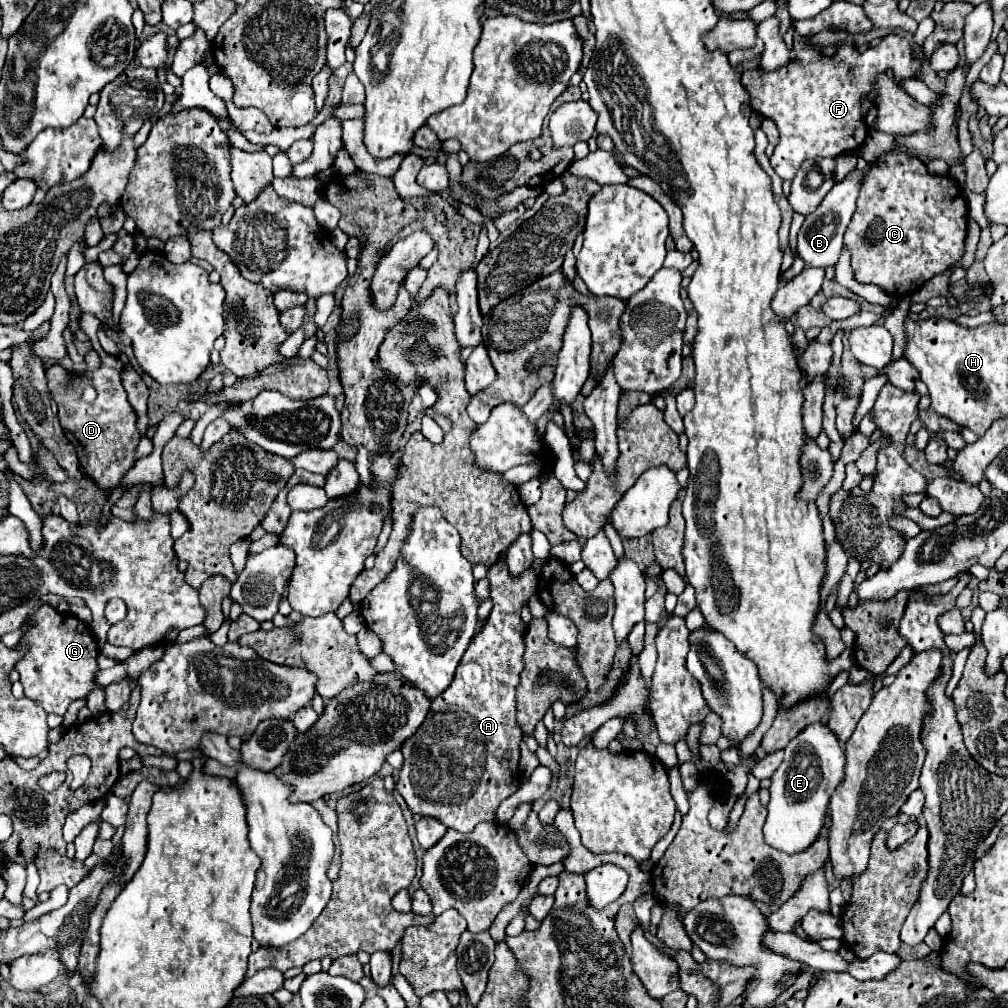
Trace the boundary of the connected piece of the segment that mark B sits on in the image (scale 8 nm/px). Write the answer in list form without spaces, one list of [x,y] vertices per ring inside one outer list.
[[[868,164],[864,170],[854,170],[850,172],[842,182],[838,182],[828,194],[826,198],[820,202],[820,206],[814,210],[814,214],[808,214],[800,232],[798,232],[798,254],[800,258],[804,258],[804,262],[808,266],[834,266],[840,258],[840,250],[842,250],[842,238],[844,232],[852,220],[852,214],[856,210],[856,200],[860,194],[860,188],[866,180],[866,172],[874,166]]]

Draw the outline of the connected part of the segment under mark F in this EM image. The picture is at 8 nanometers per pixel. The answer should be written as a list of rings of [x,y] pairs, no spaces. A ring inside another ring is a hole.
[[[888,34],[880,40],[878,46],[868,48],[864,52],[858,52],[852,46],[838,46],[836,56],[824,58],[822,62],[814,62],[806,68],[798,66],[796,62],[790,62],[790,64],[786,64],[786,66],[782,66],[774,72],[764,72],[760,68],[758,70],[744,70],[742,72],[742,84],[746,86],[746,90],[750,94],[752,108],[756,112],[760,112],[764,118],[774,120],[778,124],[778,130],[780,130],[780,154],[778,154],[778,148],[776,148],[776,154],[772,154],[772,158],[770,158],[770,164],[776,170],[776,174],[782,180],[792,180],[794,174],[798,172],[798,166],[806,158],[814,158],[814,156],[836,158],[842,152],[860,150],[862,142],[868,134],[868,128],[866,128],[862,112],[860,112],[860,98],[870,92],[870,82],[874,80],[874,76],[878,72],[894,68],[894,80],[898,82],[906,76],[914,76],[918,66],[920,64],[912,54],[910,44],[900,36]]]

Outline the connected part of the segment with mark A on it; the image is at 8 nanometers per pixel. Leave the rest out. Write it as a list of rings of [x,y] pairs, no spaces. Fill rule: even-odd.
[[[498,560],[494,566],[488,568],[486,578],[490,582],[490,600],[494,608],[486,624],[472,638],[466,654],[462,656],[454,682],[438,698],[432,700],[432,708],[424,724],[416,730],[414,736],[410,736],[404,742],[402,746],[404,766],[400,770],[400,780],[396,784],[396,790],[400,792],[400,796],[406,800],[408,808],[414,814],[434,816],[448,828],[454,828],[464,834],[474,830],[474,826],[484,820],[494,820],[494,814],[500,802],[512,796],[520,786],[518,760],[520,760],[522,730],[516,722],[514,690],[518,686],[520,672],[524,668],[522,654],[524,654],[526,624],[520,620],[520,610],[524,602],[528,602],[530,596],[536,592],[536,572],[534,568],[530,568],[522,572],[518,578],[514,578],[506,570],[506,562]],[[456,736],[464,738],[466,742],[454,744]]]

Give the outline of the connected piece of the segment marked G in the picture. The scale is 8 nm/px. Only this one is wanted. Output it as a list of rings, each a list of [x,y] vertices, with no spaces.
[[[42,604],[28,620],[18,642],[18,648],[24,650],[24,658],[16,664],[24,694],[38,702],[48,714],[64,716],[74,700],[86,698],[90,690],[98,688],[94,682],[98,674],[98,642],[88,626],[60,614],[50,604]]]

